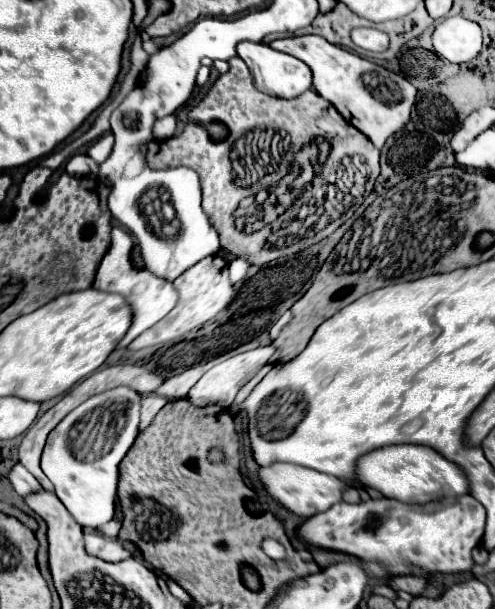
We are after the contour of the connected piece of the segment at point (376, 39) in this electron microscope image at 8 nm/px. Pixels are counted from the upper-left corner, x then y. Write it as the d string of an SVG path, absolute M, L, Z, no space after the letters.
M354 29L352 41L366 51L386 51L388 49L388 35L378 29Z

